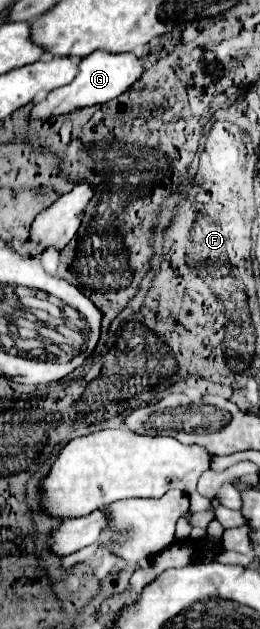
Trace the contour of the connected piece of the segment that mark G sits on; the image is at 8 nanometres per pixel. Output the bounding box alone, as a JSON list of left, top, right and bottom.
[29,50,143,122]

